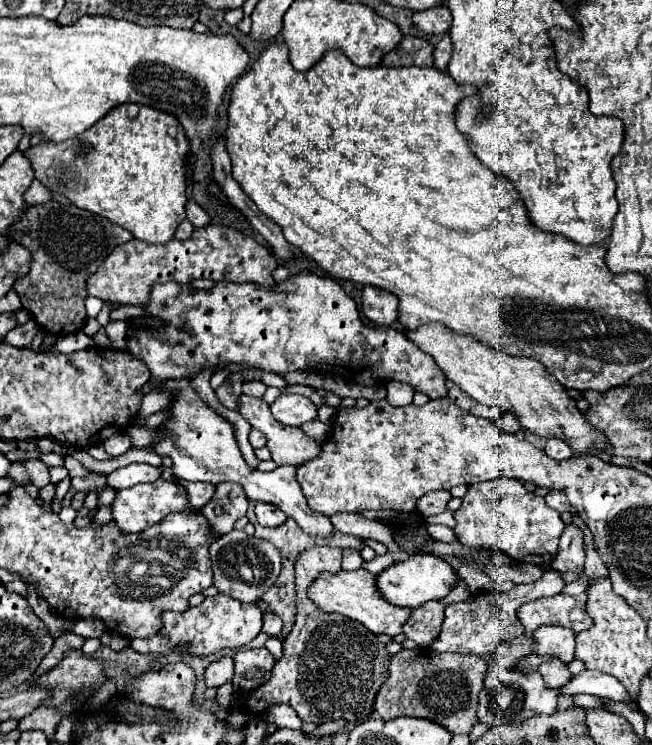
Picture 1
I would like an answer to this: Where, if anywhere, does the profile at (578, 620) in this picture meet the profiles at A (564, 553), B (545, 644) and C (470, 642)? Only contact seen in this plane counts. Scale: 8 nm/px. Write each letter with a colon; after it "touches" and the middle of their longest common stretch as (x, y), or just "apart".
A: apart
B: touches (555, 625)
C: touches (528, 602)

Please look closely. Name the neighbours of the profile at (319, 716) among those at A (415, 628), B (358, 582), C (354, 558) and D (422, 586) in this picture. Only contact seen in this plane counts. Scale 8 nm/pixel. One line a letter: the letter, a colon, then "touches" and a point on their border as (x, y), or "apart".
A: apart
B: touches (335, 612)
C: touches (341, 559)
D: apart

